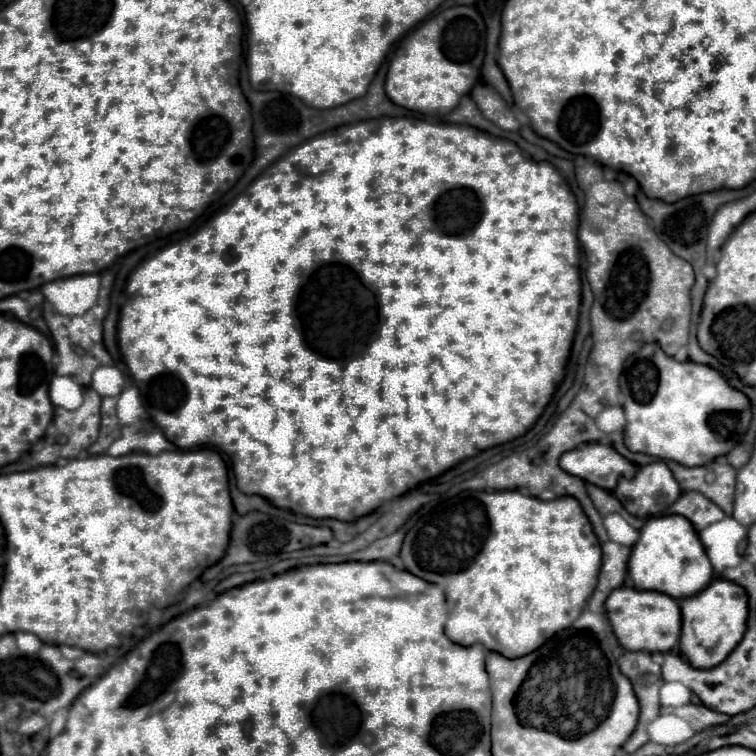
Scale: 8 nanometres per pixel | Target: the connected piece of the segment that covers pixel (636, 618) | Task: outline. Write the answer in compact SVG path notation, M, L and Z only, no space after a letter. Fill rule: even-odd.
M617 588L605 600L605 616L611 622L619 644L629 652L671 652L679 642L681 612L679 604L667 594Z

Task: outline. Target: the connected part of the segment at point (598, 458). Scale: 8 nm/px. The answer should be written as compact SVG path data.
M593 442L587 446L579 446L561 456L559 466L581 480L595 484L603 490L613 490L619 478L633 478L637 466L617 454L611 446Z

